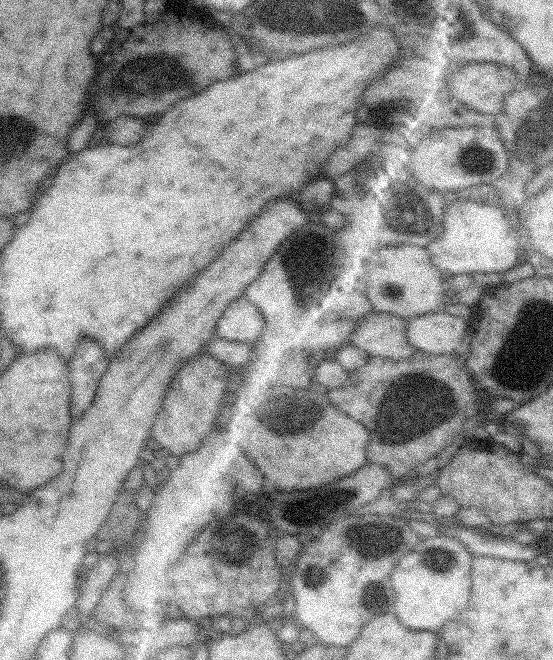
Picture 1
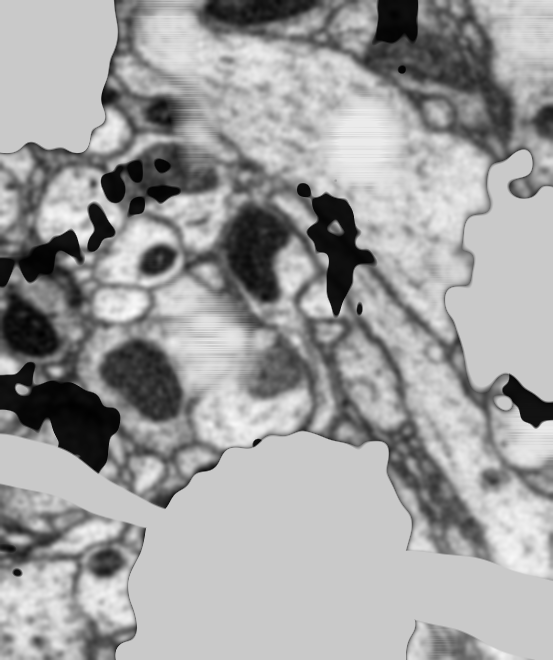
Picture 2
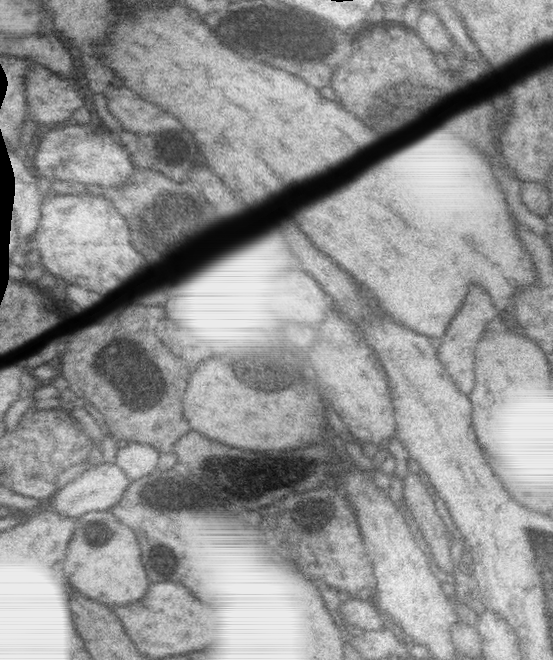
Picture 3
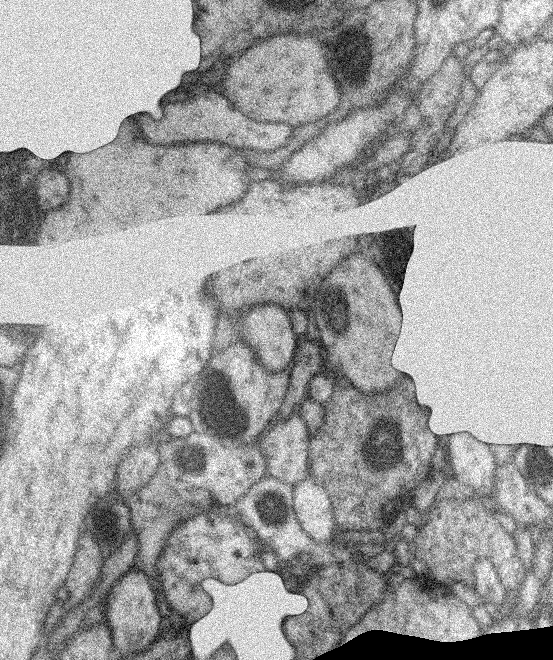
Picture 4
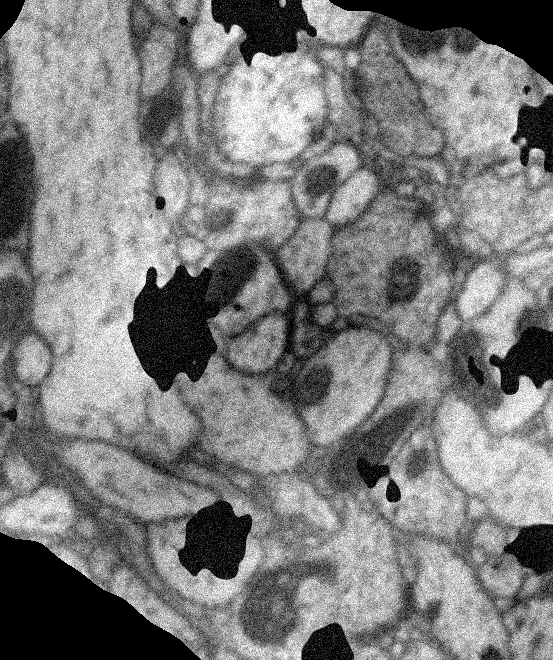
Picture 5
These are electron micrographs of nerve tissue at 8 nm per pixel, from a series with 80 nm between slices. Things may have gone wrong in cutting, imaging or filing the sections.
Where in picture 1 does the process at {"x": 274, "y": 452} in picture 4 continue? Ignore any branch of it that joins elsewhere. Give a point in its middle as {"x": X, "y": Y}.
{"x": 380, "y": 335}

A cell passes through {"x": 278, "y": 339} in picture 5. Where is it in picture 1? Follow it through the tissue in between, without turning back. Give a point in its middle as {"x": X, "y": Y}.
{"x": 240, "y": 322}

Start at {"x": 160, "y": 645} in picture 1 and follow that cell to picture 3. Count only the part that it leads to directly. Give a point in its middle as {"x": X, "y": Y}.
{"x": 361, "y": 613}

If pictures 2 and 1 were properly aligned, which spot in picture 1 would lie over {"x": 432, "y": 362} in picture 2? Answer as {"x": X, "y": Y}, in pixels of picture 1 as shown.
{"x": 129, "y": 368}

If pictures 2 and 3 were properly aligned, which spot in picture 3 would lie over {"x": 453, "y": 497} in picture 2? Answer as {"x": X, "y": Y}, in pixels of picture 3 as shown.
{"x": 442, "y": 514}

